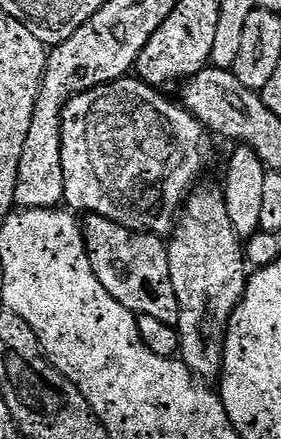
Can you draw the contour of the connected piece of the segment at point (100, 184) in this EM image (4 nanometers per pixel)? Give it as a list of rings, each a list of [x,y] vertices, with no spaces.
[[[141,79],[130,80],[110,81],[75,93],[63,106],[60,131],[62,199],[79,214],[106,217],[134,233],[166,235],[173,230],[181,205],[202,169],[202,156],[206,153],[206,145],[202,142],[204,130],[181,104],[174,102],[173,105],[160,97],[155,88]]]

